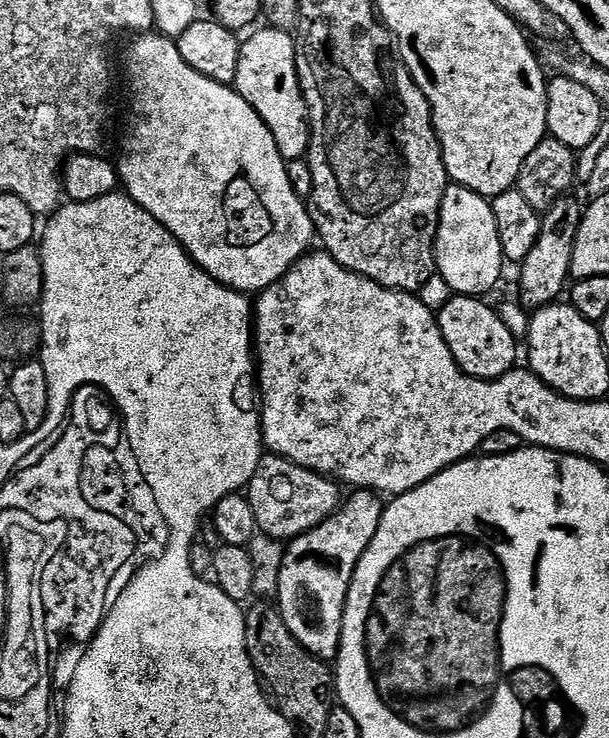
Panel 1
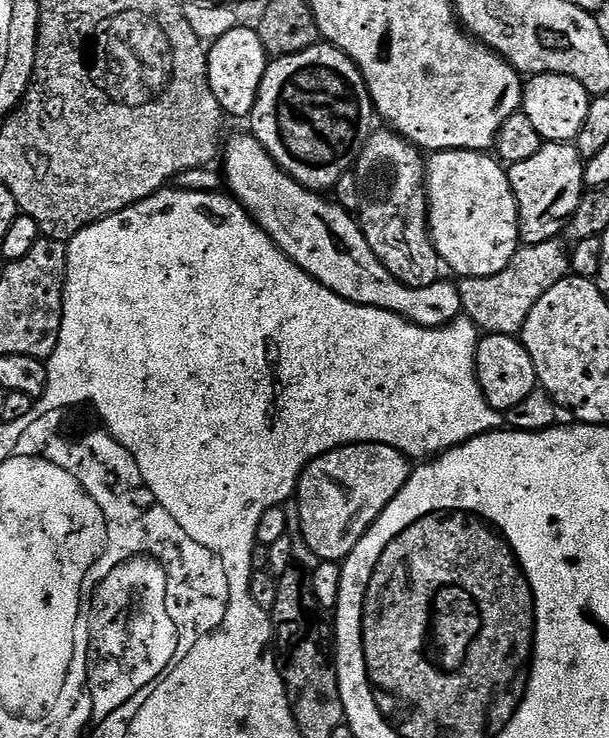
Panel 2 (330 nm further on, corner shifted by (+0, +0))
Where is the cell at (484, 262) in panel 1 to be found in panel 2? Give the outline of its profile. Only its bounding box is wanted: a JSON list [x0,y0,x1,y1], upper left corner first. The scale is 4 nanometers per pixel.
[426,150,522,278]

